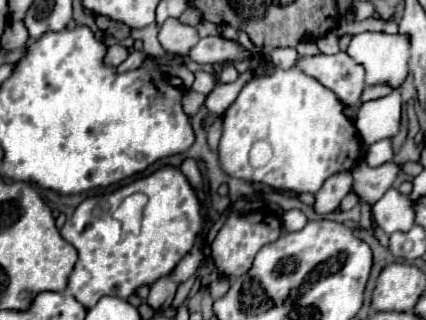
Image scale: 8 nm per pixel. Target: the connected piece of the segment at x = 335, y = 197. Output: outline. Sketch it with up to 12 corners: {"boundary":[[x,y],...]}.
{"boundary":[[350,171],[328,177],[316,193],[314,211],[336,211],[350,193]]}

